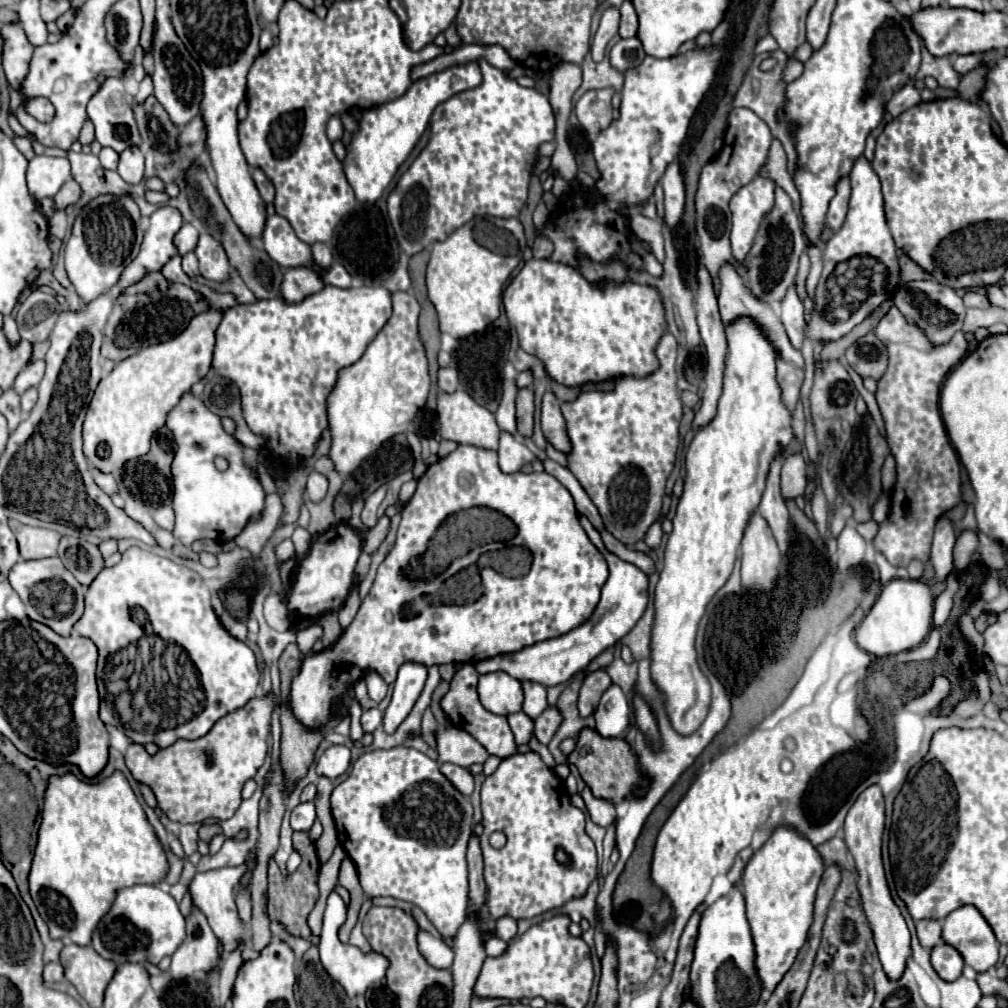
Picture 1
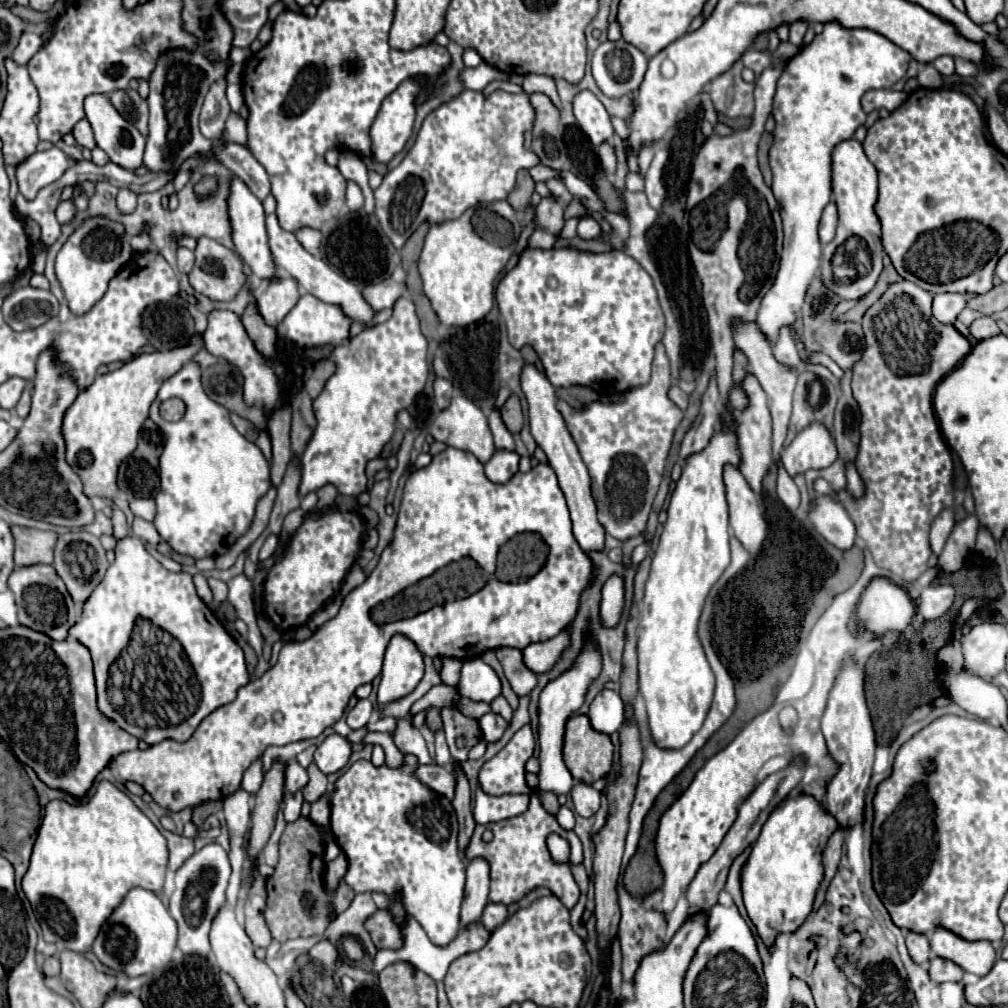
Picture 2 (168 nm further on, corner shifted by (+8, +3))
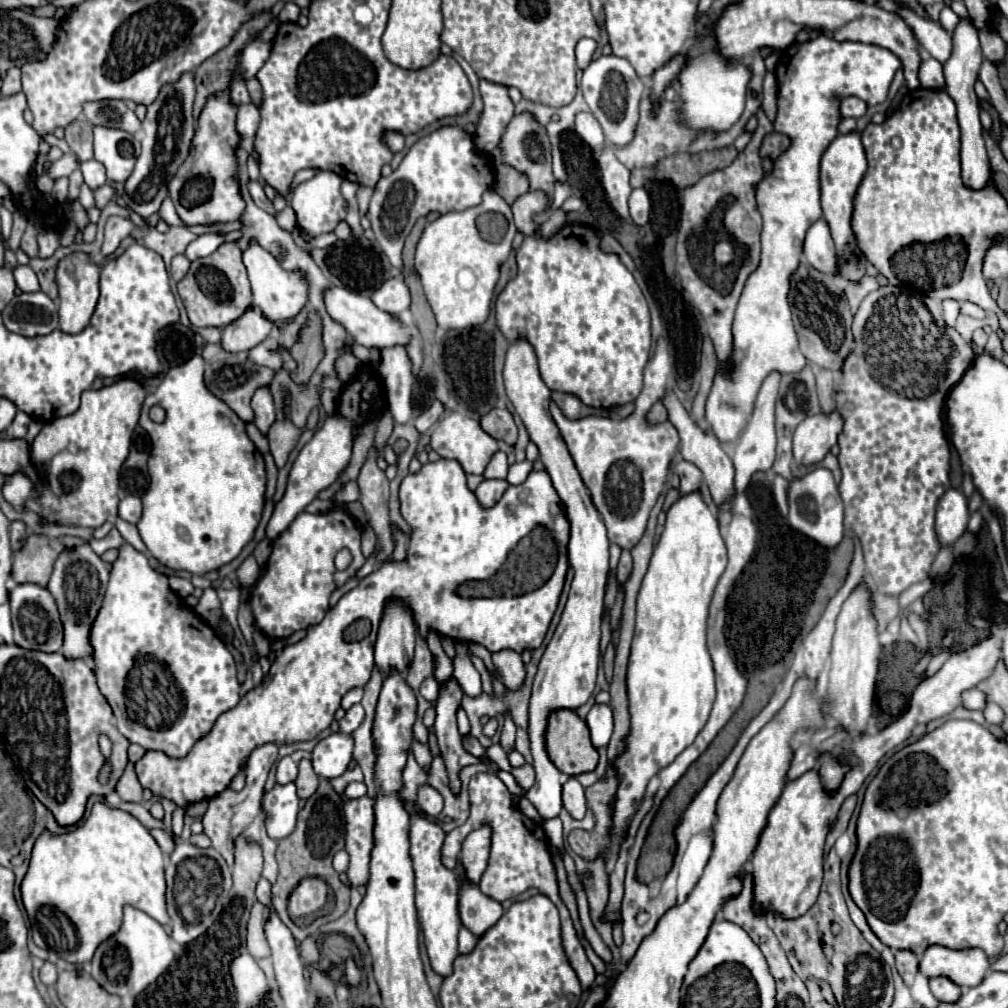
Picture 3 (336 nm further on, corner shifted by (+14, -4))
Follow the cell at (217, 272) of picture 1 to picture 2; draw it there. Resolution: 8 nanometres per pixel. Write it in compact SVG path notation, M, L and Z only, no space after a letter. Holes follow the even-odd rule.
M200 237L194 253L196 263L188 275L192 287L214 301L234 299L246 281L242 263L234 251L216 243L214 239Z

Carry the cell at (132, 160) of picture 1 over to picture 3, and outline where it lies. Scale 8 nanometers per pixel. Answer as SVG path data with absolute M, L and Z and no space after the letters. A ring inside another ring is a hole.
M118 216L108 218L106 236L104 236L104 244L102 244L102 254L110 256L120 246L120 242L126 236L130 236L132 228L134 228L134 224L130 220L124 220L124 218L118 218Z

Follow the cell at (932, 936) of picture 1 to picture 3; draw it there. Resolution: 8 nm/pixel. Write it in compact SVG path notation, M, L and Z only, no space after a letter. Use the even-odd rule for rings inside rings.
M898 950L896 952L896 968L904 980L906 986L912 986L914 976L918 974L918 958L910 950Z

